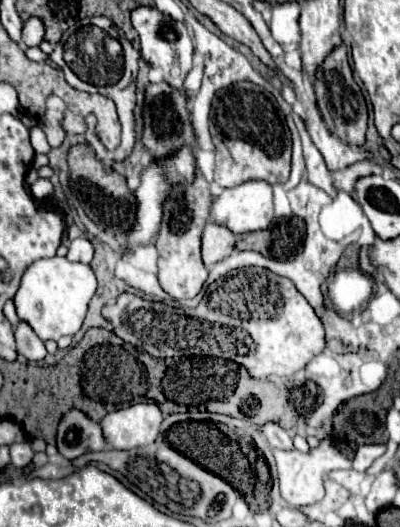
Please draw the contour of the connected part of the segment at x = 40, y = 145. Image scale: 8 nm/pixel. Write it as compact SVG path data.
M39 125L31 127L31 145L33 145L33 149L37 153L49 153L51 151L51 147L47 143L47 137L45 137L45 133L43 133L43 129Z

